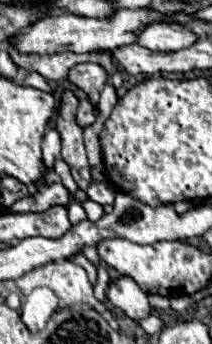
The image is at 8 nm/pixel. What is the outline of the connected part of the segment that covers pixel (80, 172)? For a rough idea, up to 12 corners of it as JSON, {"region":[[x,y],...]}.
{"region":[[61,93],[55,123],[61,157],[71,167],[79,189],[93,179],[75,121],[79,97]]}

